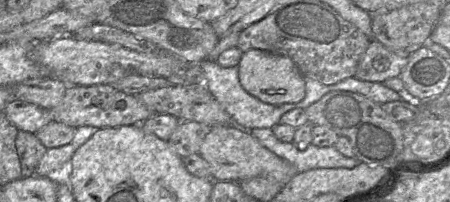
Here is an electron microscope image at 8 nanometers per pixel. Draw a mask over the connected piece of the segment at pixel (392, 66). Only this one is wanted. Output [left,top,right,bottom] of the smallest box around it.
[354,39,408,83]

